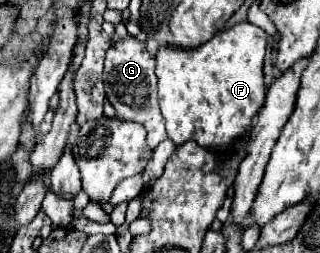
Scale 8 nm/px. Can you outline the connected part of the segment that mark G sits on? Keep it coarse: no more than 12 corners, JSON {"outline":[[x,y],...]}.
{"outline":[[140,39],[110,47],[106,97],[122,121],[166,139],[154,57]]}

